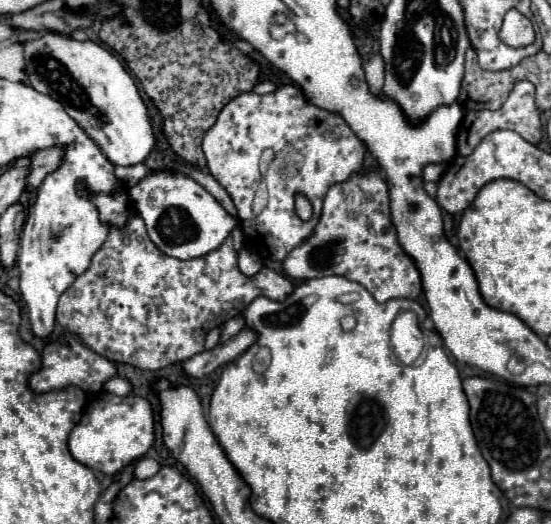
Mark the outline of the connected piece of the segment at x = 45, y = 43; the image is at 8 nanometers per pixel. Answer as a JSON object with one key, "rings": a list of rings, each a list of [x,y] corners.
{"rings":[[[43,34],[23,44],[25,72],[37,92],[57,98],[65,112],[83,128],[83,132],[101,148],[115,166],[143,162],[157,144],[149,110],[135,86],[131,74],[115,54],[95,42],[77,42],[61,34]]]}

